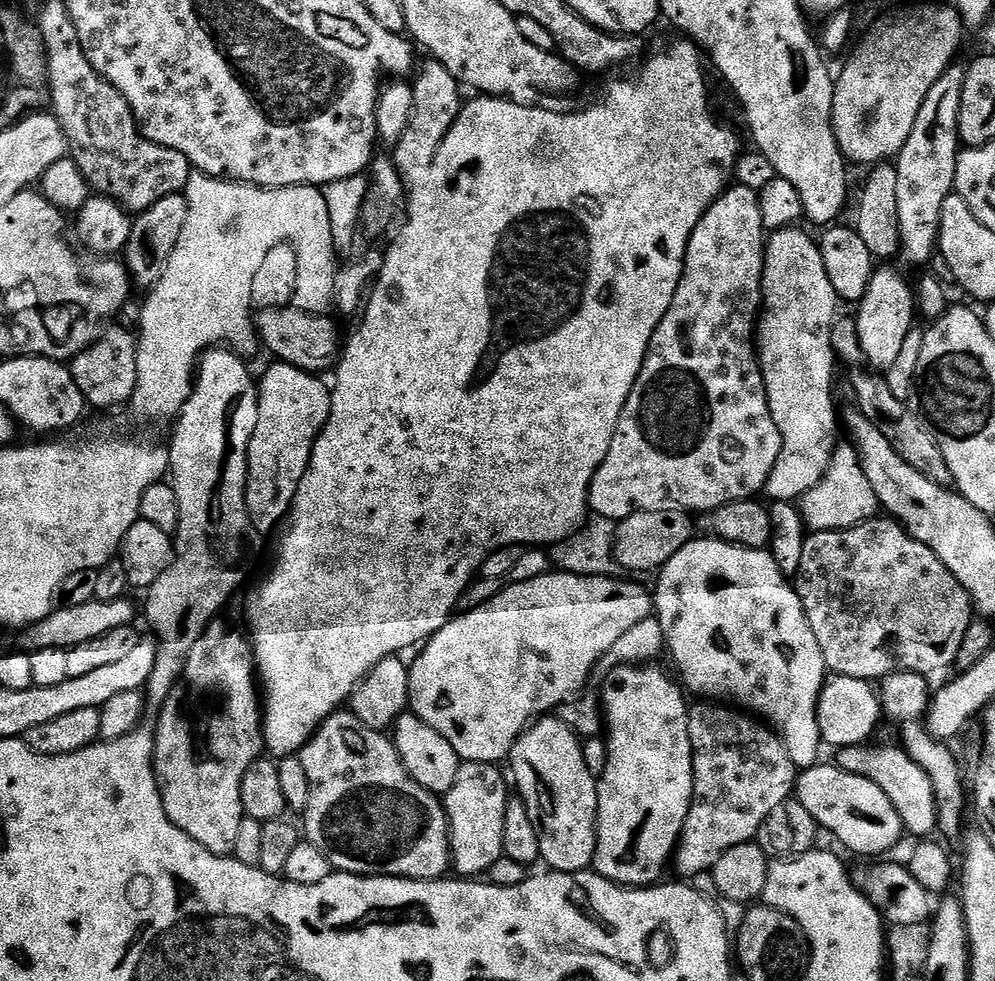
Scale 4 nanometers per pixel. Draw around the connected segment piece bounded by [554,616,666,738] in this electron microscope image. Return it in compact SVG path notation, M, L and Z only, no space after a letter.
M655 616L632 624L630 630L626 630L626 633L622 634L622 637L618 638L618 641L614 642L610 650L595 664L594 670L591 671L588 677L588 683L581 689L581 692L566 703L560 704L554 710L556 719L562 721L564 725L570 726L573 732L582 738L597 737L603 729L604 720L602 717L601 697L599 695L594 696L593 688L599 689L603 687L608 674L616 668L640 666L655 661L652 659L658 657L660 652L663 653L665 646L665 634L660 620Z

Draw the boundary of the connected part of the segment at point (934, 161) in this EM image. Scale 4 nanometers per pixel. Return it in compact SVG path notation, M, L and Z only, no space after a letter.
M954 62L944 72L943 78L934 82L930 94L922 102L922 110L918 110L918 118L914 118L914 130L910 130L910 138L906 138L906 146L902 146L894 163L898 174L898 226L900 227L900 256L912 264L924 264L938 248L942 208L946 206L946 198L953 195L956 186L956 163L962 151L960 131L958 130L958 110L962 98L962 82L965 65Z

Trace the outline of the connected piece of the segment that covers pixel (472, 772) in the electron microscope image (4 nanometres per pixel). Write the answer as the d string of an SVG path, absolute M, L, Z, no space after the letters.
M461 763L454 786L443 793L444 813L448 815L448 830L452 838L451 867L460 878L480 878L494 862L504 855L502 826L506 826L506 806L510 799L510 784L494 764Z

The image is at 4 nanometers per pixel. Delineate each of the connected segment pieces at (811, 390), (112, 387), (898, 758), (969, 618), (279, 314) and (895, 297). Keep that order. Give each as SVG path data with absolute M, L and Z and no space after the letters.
M800 226L779 228L767 237L764 246L762 311L758 317L758 359L770 414L782 438L778 462L774 462L774 470L768 475L766 485L766 496L772 502L799 501L811 488L818 486L830 466L832 452L838 443L838 412L836 416L836 404L832 401L832 375L838 369L836 351L832 349L832 327L838 319L838 297L834 286L830 286L830 277L826 275L819 243L815 239L811 240L802 229Z
M107 328L70 364L72 376L82 390L84 403L89 409L127 405L136 392L136 336L124 328Z
M857 746L839 749L838 766L850 774L858 774L862 778L870 778L894 802L894 810L898 810L898 818L902 818L905 833L910 837L928 838L937 831L936 798L934 786L930 782L930 774L910 758L903 747L872 748L873 746Z
M891 518L868 520L854 528L839 528L833 532L812 532L802 546L802 566L794 577L794 587L810 622L810 630L814 630L814 638L818 638L825 669L832 674L846 674L850 678L880 682L885 676L892 676L895 672L929 674L928 672L940 672L943 668L951 669L956 663L958 650L974 619L974 605L968 597L968 591L958 582L958 578L954 578L954 574L950 574L950 570L942 566L934 550L922 546L922 542L918 542L900 523Z
M293 306L286 308L266 308L255 317L254 332L260 335L260 340L273 352L277 361L292 364L304 372L324 374L339 361L342 351L342 336L327 315L312 315L296 309Z
M880 266L873 271L868 292L858 301L860 312L855 313L864 359L876 370L886 370L898 362L906 334L914 327L912 319L918 316L913 285L904 281L902 273L888 267L892 266Z

